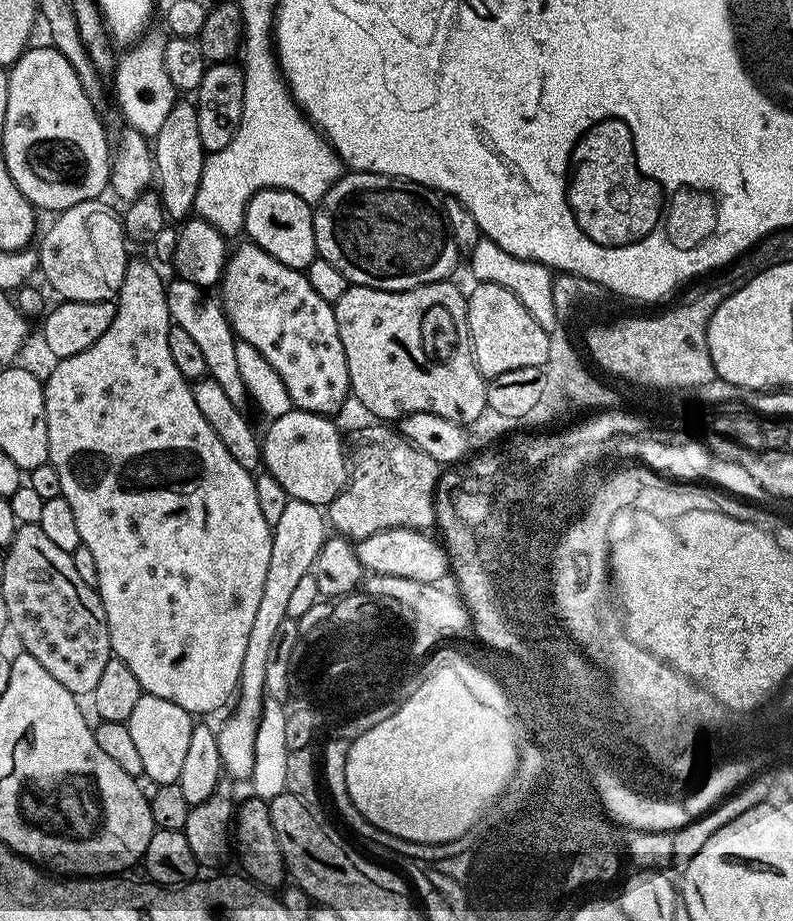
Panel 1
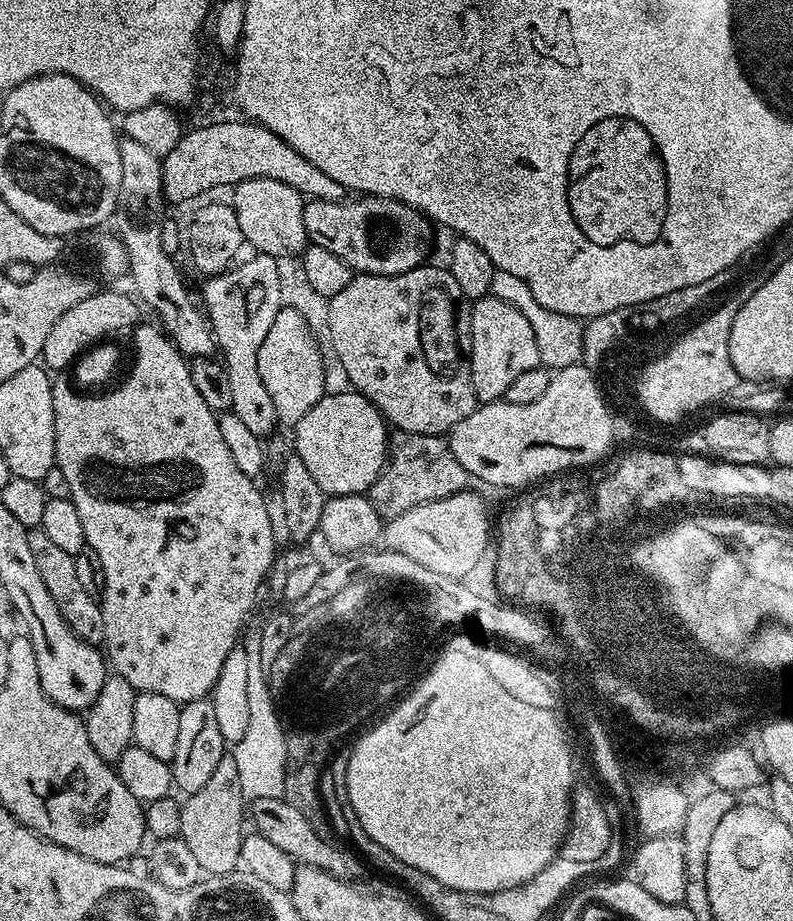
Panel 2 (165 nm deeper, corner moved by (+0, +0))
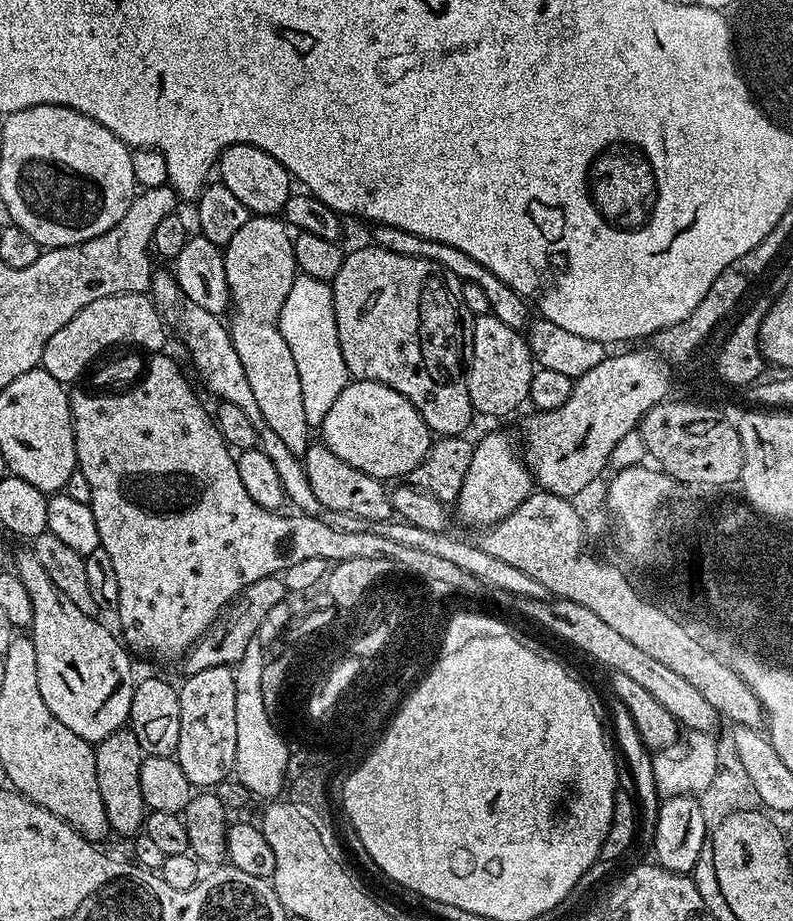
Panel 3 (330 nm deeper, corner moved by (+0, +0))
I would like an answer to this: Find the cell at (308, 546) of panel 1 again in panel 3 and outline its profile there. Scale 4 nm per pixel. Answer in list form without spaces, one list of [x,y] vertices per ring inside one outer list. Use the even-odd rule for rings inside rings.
[[[249,215],[246,226],[240,227],[222,251],[226,282],[232,291],[230,331],[234,350],[238,350],[238,359],[246,369],[246,379],[258,402],[258,410],[262,410],[262,418],[266,418],[266,426],[286,442],[290,454],[300,458],[310,443],[310,429],[302,407],[298,366],[294,366],[294,354],[290,354],[290,346],[286,346],[286,338],[282,338],[278,327],[282,302],[286,302],[286,294],[290,294],[290,286],[298,275],[293,239],[283,219]]]

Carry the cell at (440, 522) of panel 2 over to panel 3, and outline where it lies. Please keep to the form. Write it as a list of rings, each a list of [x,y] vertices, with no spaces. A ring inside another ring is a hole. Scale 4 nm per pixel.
[[[488,432],[479,441],[475,441],[470,458],[470,470],[462,490],[454,502],[454,512],[460,515],[464,524],[475,530],[491,528],[502,518],[510,515],[515,508],[522,506],[525,498],[532,495],[534,481],[527,464],[518,455],[518,448],[504,432]]]

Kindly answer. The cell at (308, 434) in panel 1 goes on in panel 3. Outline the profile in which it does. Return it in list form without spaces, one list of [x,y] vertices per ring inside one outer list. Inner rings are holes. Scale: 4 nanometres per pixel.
[[[353,379],[338,394],[334,406],[320,423],[322,443],[342,462],[350,462],[354,470],[370,474],[375,480],[389,482],[411,477],[434,443],[434,433],[422,422],[422,414],[398,390],[390,390],[382,382]],[[399,476],[404,476],[400,477]]]

